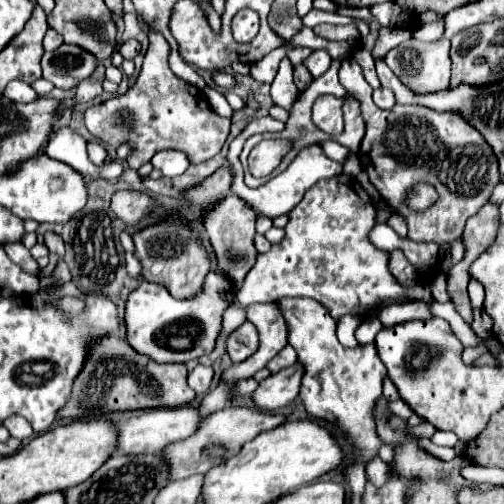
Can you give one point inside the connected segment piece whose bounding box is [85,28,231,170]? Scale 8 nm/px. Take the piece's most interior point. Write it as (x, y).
(159, 112)

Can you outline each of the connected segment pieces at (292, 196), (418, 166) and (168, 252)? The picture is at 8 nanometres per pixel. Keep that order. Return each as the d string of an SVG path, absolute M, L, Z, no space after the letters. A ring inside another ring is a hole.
M271 116L255 118L255 120L251 120L251 122L245 126L245 130L231 142L229 154L227 154L227 162L229 162L229 168L231 168L231 172L233 172L233 186L231 186L231 192L237 194L237 196L241 196L257 214L265 214L265 216L269 216L269 218L275 218L275 216L281 216L281 214L289 214L291 208L295 208L295 206L301 202L305 190L309 190L309 188L311 188L313 184L317 184L321 178L333 178L333 176L339 176L339 174L343 172L341 164L335 162L335 160L331 160L331 158L327 158L321 146L309 146L309 148L305 148L305 150L299 152L299 156L289 164L289 168L287 168L285 172L281 172L279 176L271 178L271 180L267 182L267 188L247 188L245 182L243 182L243 166L241 166L241 162L239 162L239 154L241 154L241 150L243 150L245 140L247 140L249 136L257 134L257 132L279 132L279 130L283 130L283 126L285 126L285 124L283 124L281 120L275 120L275 118L271 118Z
M347 58L339 70L339 80L341 84L361 102L361 114L367 124L365 138L359 148L359 160L363 170L369 174L369 180L375 184L375 188L381 192L381 196L399 212L405 216L407 226L409 226L409 238L415 242L453 242L463 234L467 218L471 218L487 200L491 198L491 192L495 184L499 182L499 162L497 156L493 154L493 148L487 146L485 138L465 122L457 112L437 112L425 106L417 104L395 104L391 110L381 110L375 106L371 98L371 86L363 78L361 66L353 60ZM417 182L429 182L437 188L439 200L435 206L431 206L425 212L413 212L405 206L405 192L417 184Z
M169 216L159 224L147 226L133 234L135 258L141 262L141 276L147 282L157 282L169 288L175 298L193 298L211 270L211 256L203 248L201 234L189 226L187 216Z

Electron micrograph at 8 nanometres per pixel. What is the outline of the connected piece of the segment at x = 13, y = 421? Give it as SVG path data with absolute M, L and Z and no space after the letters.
M9 416L9 418L3 422L3 426L9 430L9 434L11 434L13 438L27 440L27 438L33 436L33 430L31 430L29 422L27 422L25 418L21 418L21 416Z

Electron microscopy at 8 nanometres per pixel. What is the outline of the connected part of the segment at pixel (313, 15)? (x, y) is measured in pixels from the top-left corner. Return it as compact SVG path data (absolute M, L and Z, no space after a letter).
M311 10L307 16L303 16L303 24L309 28L315 28L317 24L351 24L353 18L341 16L337 12L321 12L321 10Z

